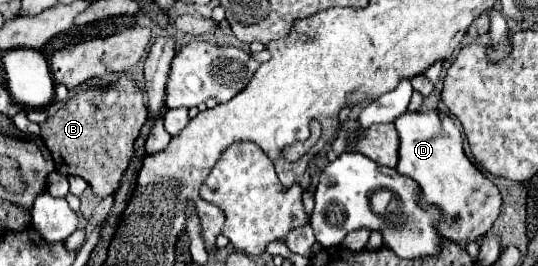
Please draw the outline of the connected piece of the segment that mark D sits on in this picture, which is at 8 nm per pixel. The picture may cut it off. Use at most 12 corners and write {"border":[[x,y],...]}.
{"border":[[405,111],[397,171],[443,209],[441,235],[481,239],[499,189],[471,163],[453,119]]}

